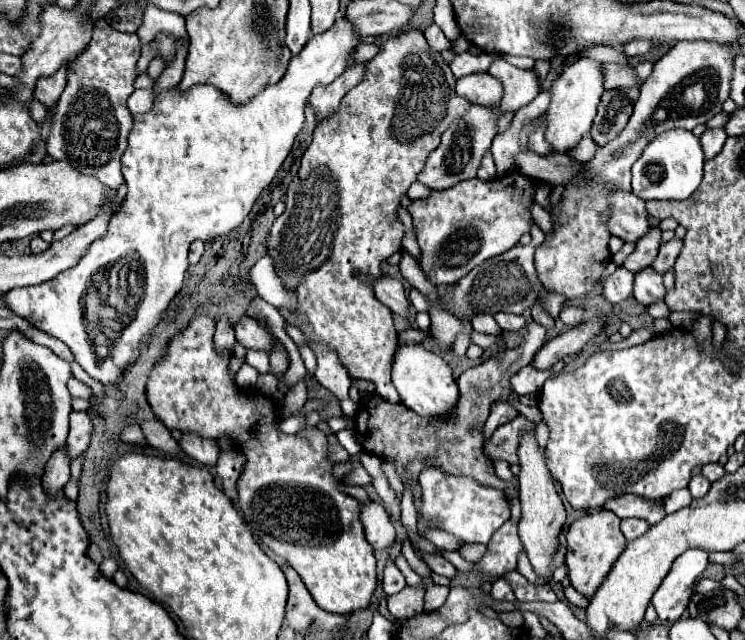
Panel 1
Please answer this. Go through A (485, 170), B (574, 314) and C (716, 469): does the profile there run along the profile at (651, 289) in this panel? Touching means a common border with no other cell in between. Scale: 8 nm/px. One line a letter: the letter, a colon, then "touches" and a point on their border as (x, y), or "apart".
A: apart
B: apart
C: apart

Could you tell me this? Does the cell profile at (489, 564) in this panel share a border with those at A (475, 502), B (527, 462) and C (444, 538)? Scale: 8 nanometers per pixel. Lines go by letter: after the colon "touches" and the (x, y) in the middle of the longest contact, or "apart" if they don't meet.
A: touches (497, 529)
B: touches (519, 538)
C: touches (438, 546)

